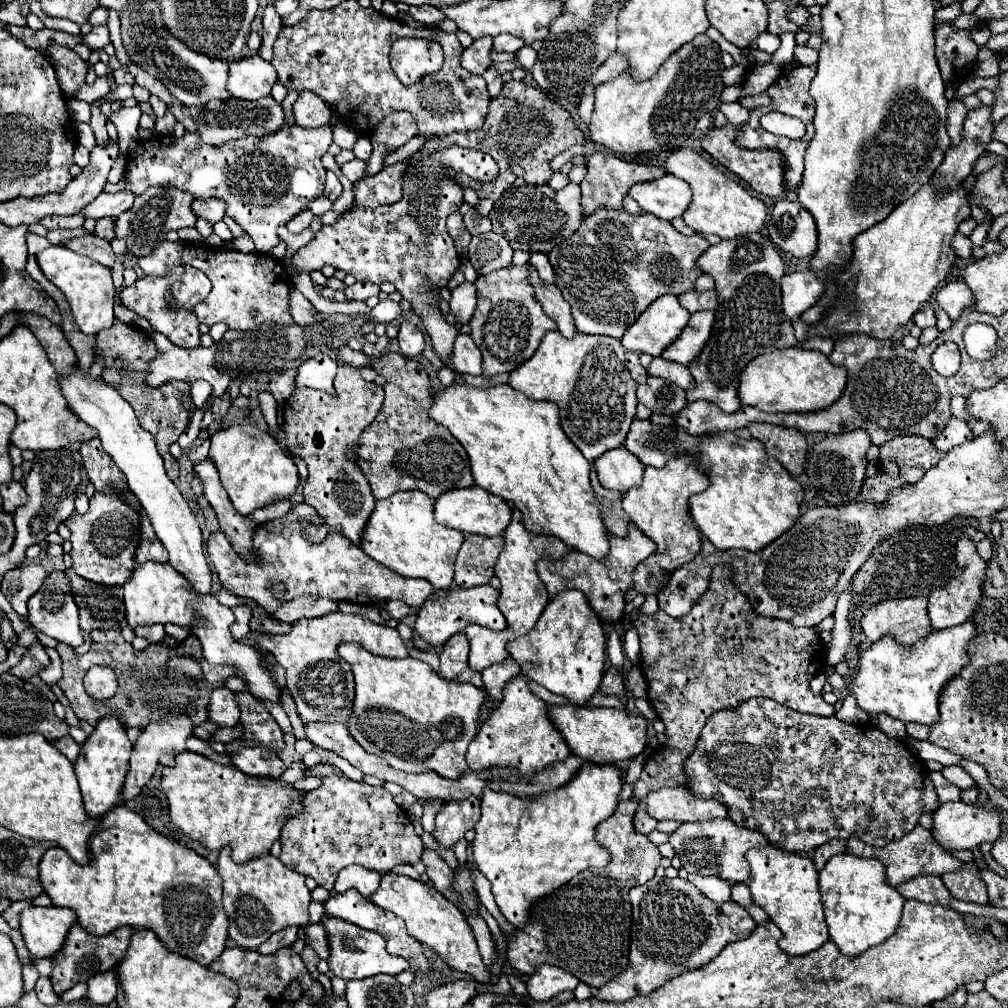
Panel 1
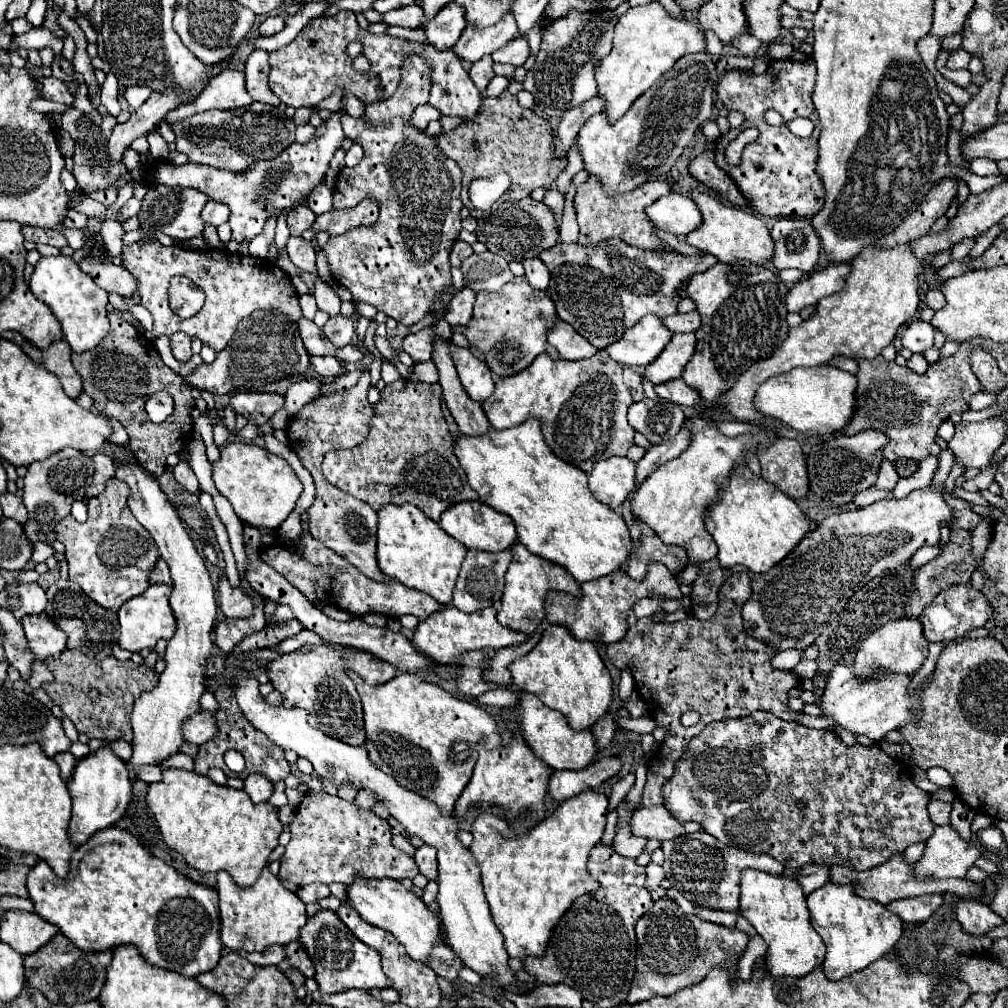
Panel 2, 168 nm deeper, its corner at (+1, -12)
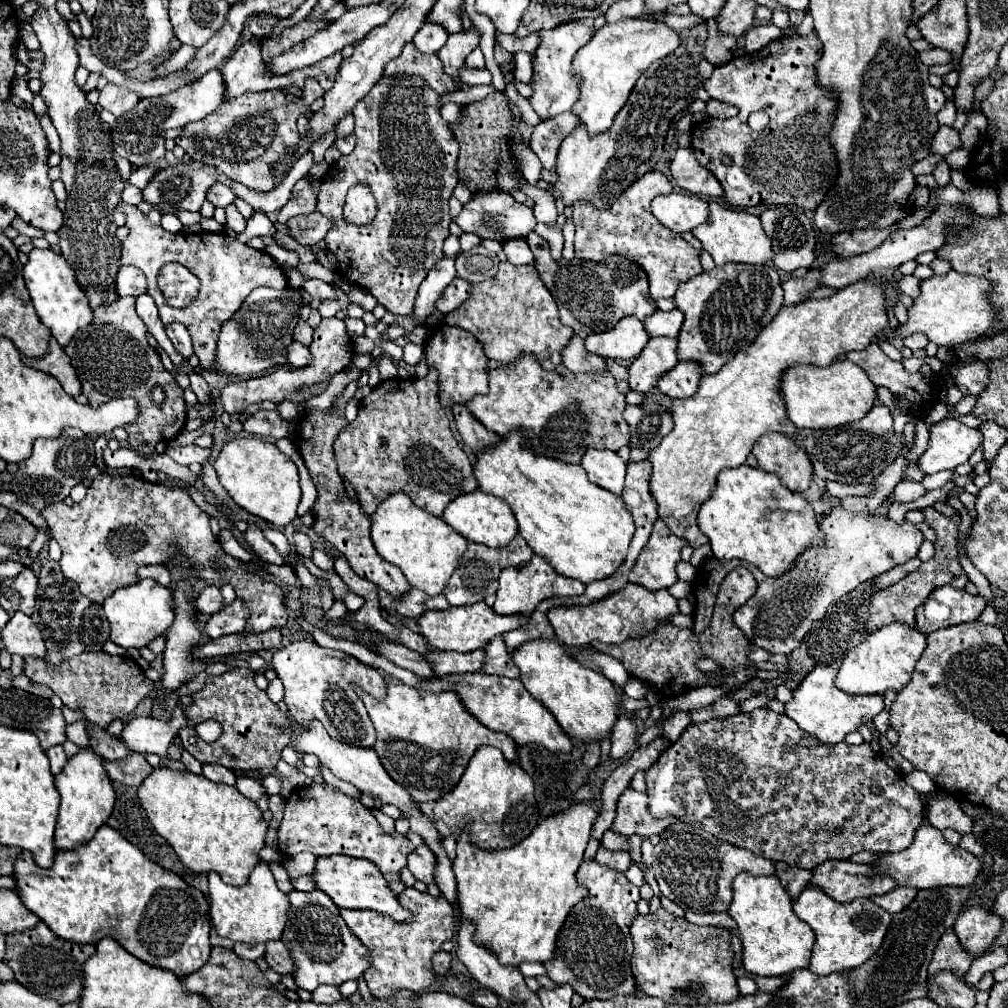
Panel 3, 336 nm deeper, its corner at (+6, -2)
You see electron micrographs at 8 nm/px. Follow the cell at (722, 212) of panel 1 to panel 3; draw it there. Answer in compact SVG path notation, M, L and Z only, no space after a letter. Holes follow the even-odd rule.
M708 202L710 218L706 224L696 226L692 234L702 242L702 248L714 258L716 266L726 262L744 262L744 264L766 264L772 260L772 242L762 230L762 222L758 216L748 214L744 210L726 210L718 202Z

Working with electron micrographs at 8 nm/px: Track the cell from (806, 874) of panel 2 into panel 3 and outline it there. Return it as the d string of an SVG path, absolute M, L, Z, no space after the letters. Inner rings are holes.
M776 862L776 874L788 894L796 900L798 894L810 884L812 870L802 870L798 866L786 866L786 862Z

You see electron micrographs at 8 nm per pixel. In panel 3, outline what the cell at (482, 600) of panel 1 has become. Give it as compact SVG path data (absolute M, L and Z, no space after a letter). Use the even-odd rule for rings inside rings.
M476 602L472 606L450 608L450 610L430 610L418 618L418 628L424 640L436 650L454 650L454 652L472 652L484 648L494 636L500 636L508 630L516 630L526 624L526 616L500 616L486 602Z

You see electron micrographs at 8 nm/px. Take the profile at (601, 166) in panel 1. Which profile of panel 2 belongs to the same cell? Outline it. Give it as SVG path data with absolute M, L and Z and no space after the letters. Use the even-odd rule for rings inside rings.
M587 180L585 184L581 184L577 188L575 194L575 210L577 210L577 222L581 228L579 234L579 244L593 248L597 242L601 240L609 240L609 238L619 238L625 244L637 246L641 250L651 250L651 252L673 252L671 246L667 246L655 232L653 222L647 218L645 208L649 204L653 204L655 200L659 200L661 196L669 194L671 188L667 182L661 180L653 180L647 184L641 184L639 188L625 192L623 196L617 196L615 200L607 200L607 196L603 196L603 188L599 188L597 180Z

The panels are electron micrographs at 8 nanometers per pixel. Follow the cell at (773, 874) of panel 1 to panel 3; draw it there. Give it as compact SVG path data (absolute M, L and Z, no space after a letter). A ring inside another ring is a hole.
M740 872L734 878L734 900L728 914L736 920L742 934L742 964L754 976L786 976L798 968L808 968L812 946L816 942L814 930L802 924L792 910L792 898L782 890L774 876L754 876Z

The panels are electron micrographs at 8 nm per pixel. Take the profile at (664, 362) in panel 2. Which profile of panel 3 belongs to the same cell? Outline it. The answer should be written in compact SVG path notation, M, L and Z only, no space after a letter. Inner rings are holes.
M650 338L648 346L642 350L642 354L632 362L630 370L630 388L638 392L650 392L658 378L668 372L676 362L676 344L678 338Z

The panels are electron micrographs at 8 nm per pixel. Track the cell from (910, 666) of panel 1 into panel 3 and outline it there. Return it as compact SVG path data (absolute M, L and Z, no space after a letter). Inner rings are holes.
M816 666L802 684L794 690L794 700L786 704L786 714L808 734L814 734L820 742L838 744L850 732L858 732L860 724L872 722L884 710L884 694L866 694L866 696L852 696L834 686L838 670L832 666Z

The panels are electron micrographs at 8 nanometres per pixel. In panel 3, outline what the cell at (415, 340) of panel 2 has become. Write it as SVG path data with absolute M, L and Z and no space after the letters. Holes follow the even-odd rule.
M442 258L438 264L430 268L430 274L422 282L418 296L416 296L416 306L412 312L412 318L416 326L424 326L428 316L436 310L436 300L442 296L444 288L456 278L456 268L454 268L454 258Z

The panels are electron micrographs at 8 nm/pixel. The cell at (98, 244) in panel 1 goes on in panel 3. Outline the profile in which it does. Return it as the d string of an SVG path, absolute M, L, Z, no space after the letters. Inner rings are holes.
M120 266L116 274L116 294L118 296L140 296L146 292L146 278L134 266Z

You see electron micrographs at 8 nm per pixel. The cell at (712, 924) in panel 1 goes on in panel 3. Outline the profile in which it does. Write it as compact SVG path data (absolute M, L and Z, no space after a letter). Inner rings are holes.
M660 906L656 914L638 914L630 926L630 934L634 940L632 974L638 992L670 1000L674 992L686 990L686 986L698 982L702 986L702 996L698 1002L730 1002L738 998L740 992L732 970L734 950L730 944L730 930L692 924Z

